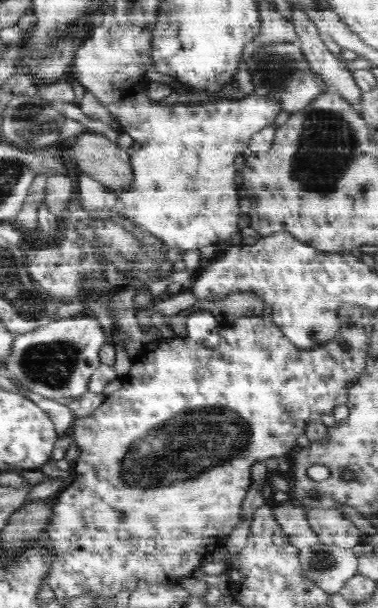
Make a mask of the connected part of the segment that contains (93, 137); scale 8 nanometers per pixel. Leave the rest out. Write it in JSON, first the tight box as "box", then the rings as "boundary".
{"box":[69,131,134,191],"boundary":[[[91,131],[77,135],[74,142],[69,153],[83,173],[113,191],[131,183],[134,173],[130,151],[120,150],[106,136]]]}

